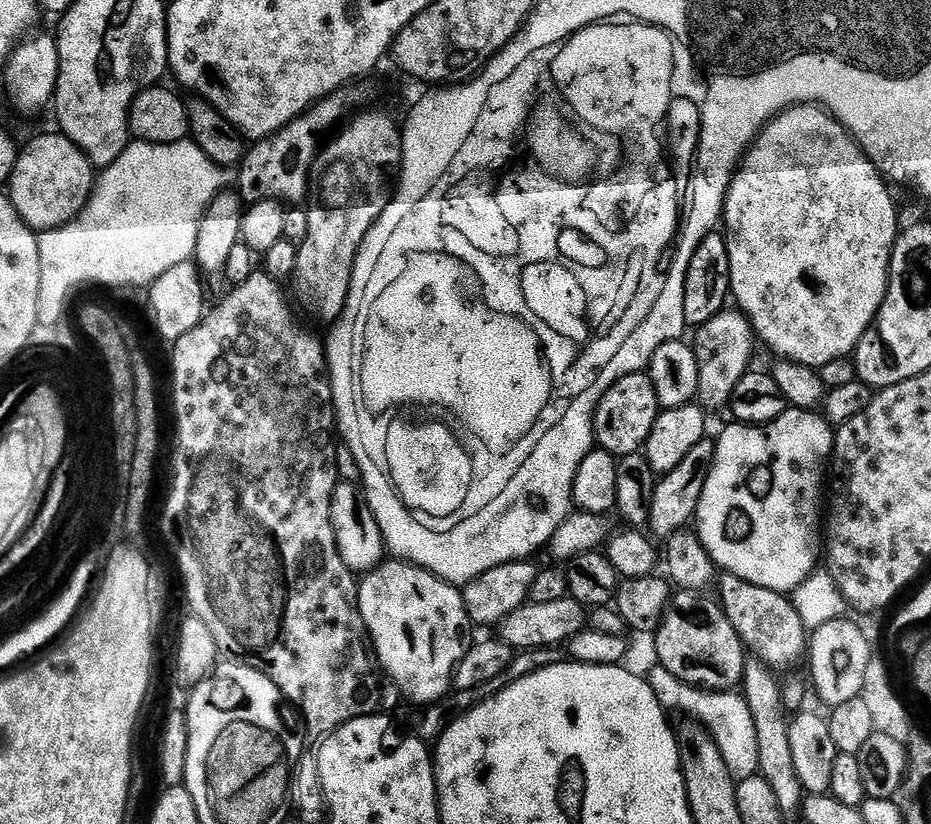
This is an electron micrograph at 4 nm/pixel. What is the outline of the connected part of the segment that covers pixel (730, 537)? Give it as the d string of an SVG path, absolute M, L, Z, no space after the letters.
M789 407L774 422L763 426L753 426L732 422L716 440L716 457L714 466L710 470L710 478L706 478L706 486L702 490L702 498L698 502L698 510L694 517L694 531L700 537L702 546L710 554L712 563L717 569L734 574L754 586L762 586L766 590L774 590L785 594L792 594L797 588L807 585L808 579L817 571L816 555L822 552L822 500L820 504L820 491L826 488L826 469L832 458L834 443L834 428L824 419L819 411L807 408Z

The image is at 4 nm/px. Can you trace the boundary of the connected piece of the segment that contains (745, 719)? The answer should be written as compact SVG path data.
M659 666L647 673L648 685L660 699L665 709L677 708L688 716L693 716L695 723L703 727L711 736L722 754L722 762L730 770L733 780L739 782L757 775L760 770L758 758L758 730L754 730L754 718L750 714L750 706L744 701L743 695L736 690L713 692L706 688L695 688L693 684L682 682L670 674L670 670Z

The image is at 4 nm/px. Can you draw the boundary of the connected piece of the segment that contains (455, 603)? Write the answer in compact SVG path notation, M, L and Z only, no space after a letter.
M392 558L359 581L358 599L376 647L376 659L387 679L389 676L404 691L405 698L427 706L449 695L456 665L466 651L464 627L470 624L463 591L427 568Z

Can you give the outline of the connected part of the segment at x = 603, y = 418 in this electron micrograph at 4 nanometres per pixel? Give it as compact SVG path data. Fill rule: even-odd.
M647 371L626 374L626 378L614 382L614 386L610 386L598 402L596 413L592 416L595 443L617 458L640 452L650 438L650 430L654 430L654 422L661 411L651 375Z

